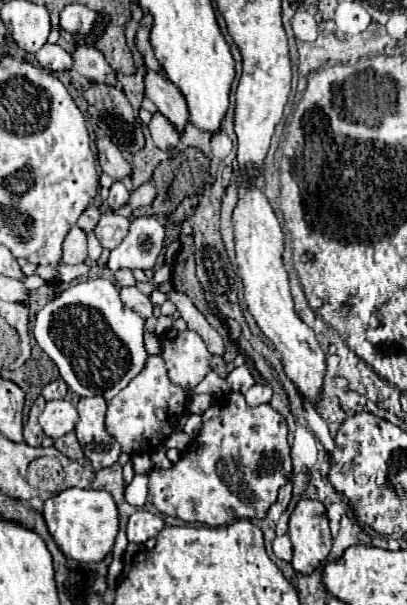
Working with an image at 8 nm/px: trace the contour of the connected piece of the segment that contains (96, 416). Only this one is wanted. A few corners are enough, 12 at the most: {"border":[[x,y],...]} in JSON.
{"border":[[103,395],[81,397],[75,435],[93,469],[111,467],[119,443],[105,431]]}

